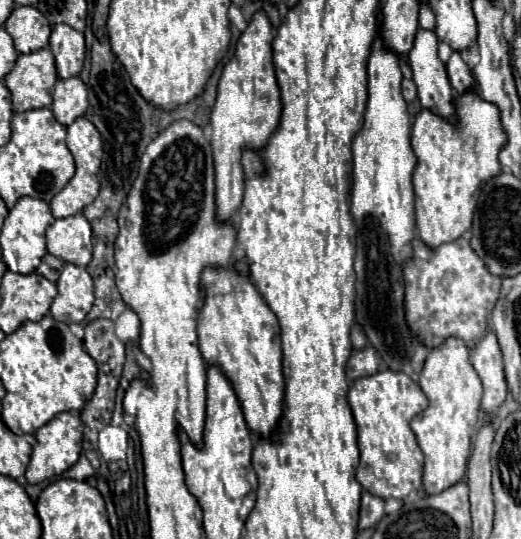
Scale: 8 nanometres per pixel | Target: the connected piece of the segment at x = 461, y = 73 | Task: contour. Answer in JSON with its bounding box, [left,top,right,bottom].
[446,50,474,92]

